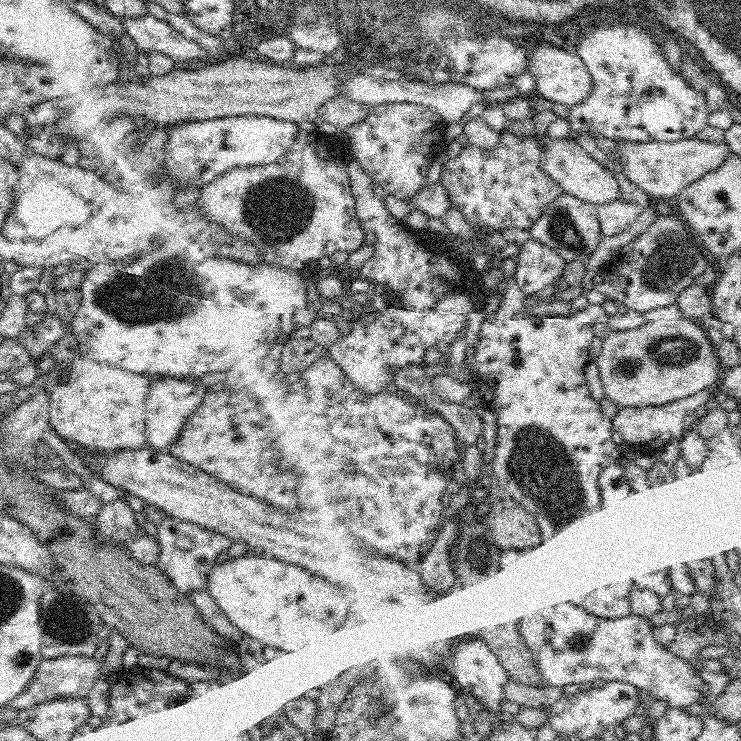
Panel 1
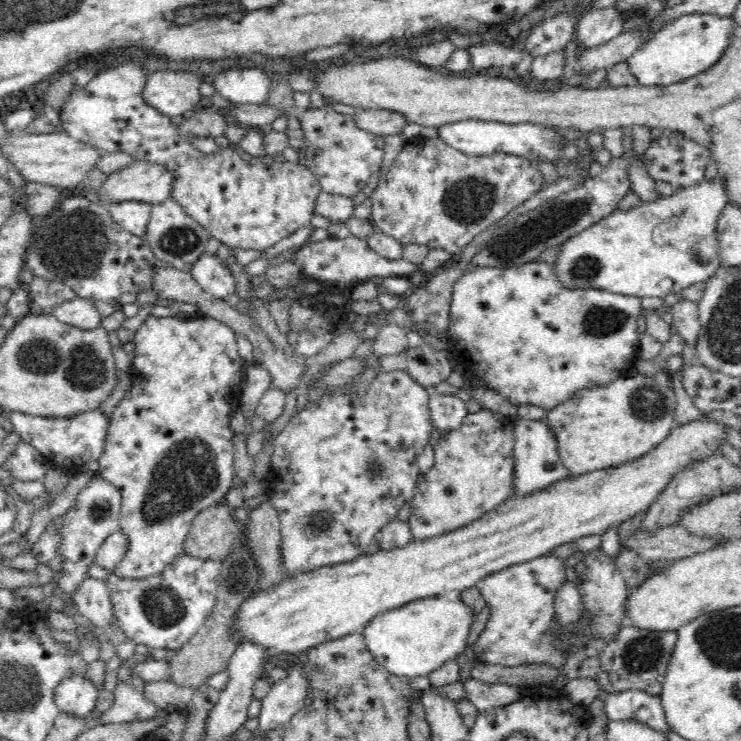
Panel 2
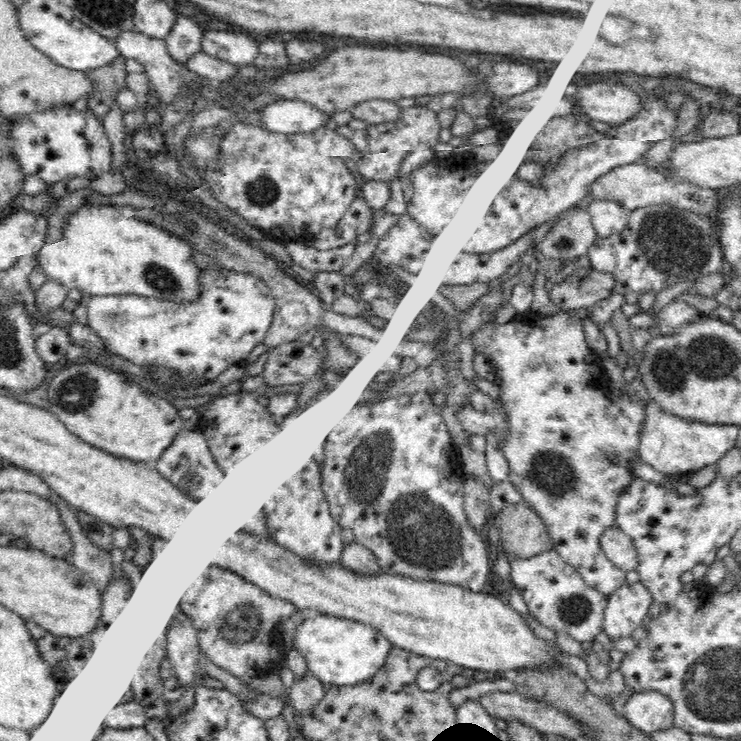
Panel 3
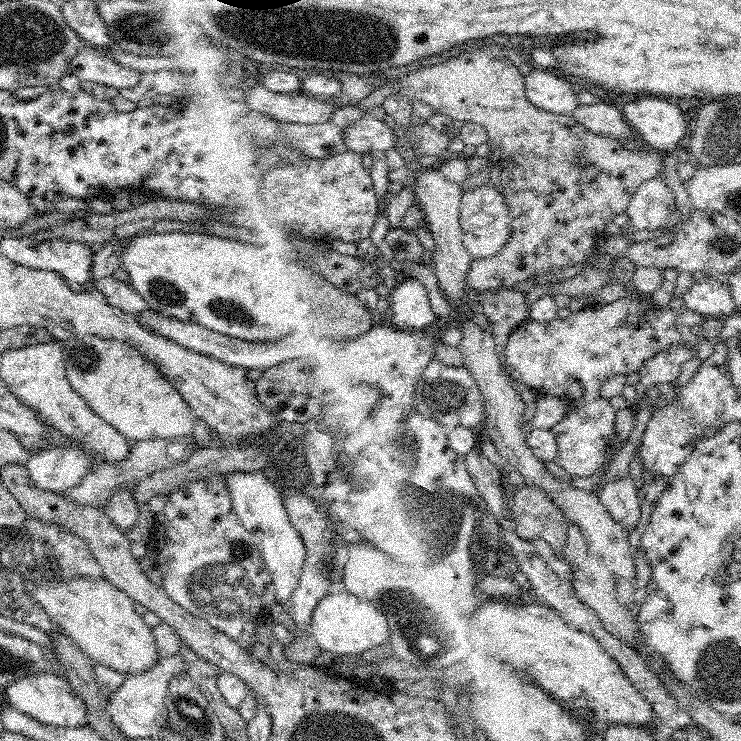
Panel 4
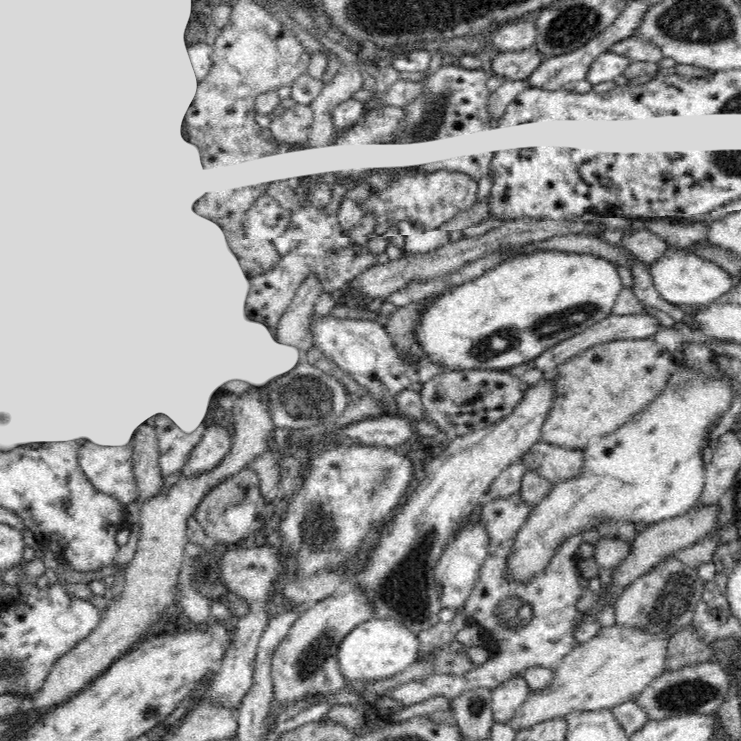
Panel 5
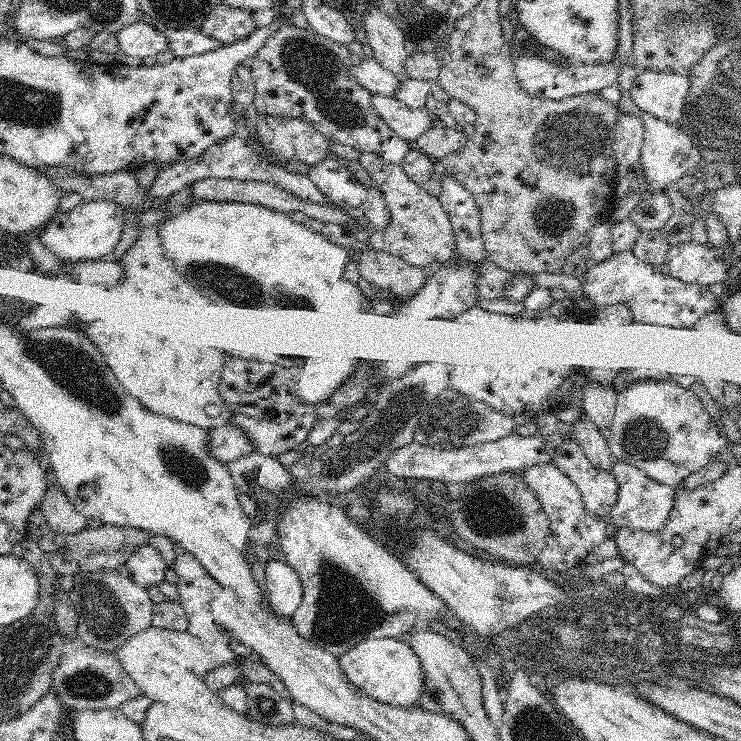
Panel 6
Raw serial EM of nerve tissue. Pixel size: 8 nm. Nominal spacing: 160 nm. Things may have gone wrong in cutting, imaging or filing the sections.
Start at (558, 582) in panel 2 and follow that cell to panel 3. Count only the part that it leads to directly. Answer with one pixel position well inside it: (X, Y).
(239, 626)

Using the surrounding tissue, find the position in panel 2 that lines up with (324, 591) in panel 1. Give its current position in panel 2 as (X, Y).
(390, 620)

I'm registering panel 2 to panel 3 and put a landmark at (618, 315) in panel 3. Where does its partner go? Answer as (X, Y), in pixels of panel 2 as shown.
(120, 306)

